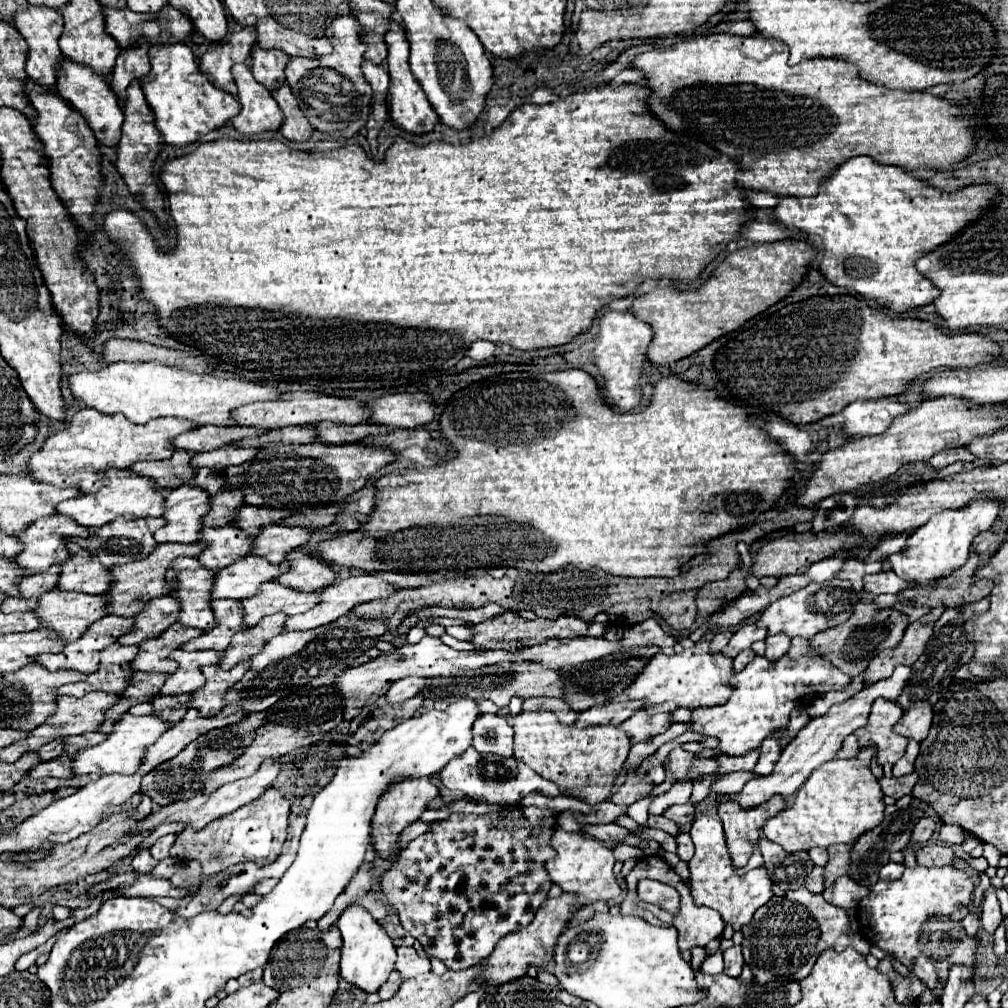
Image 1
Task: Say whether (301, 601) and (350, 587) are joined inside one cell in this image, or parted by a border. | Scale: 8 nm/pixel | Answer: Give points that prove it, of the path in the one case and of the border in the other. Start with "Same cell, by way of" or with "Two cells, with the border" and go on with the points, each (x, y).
Two cells, with the border (288, 617), (304, 614), (305, 612), (311, 610), (311, 608), (314, 608), (316, 605), (319, 605), (322, 602), (322, 597), (318, 592)

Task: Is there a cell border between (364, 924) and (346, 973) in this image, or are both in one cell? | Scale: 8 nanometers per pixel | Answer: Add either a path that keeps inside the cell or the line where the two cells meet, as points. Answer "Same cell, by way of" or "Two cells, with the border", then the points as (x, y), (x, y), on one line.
Same cell, by way of (366, 934)

